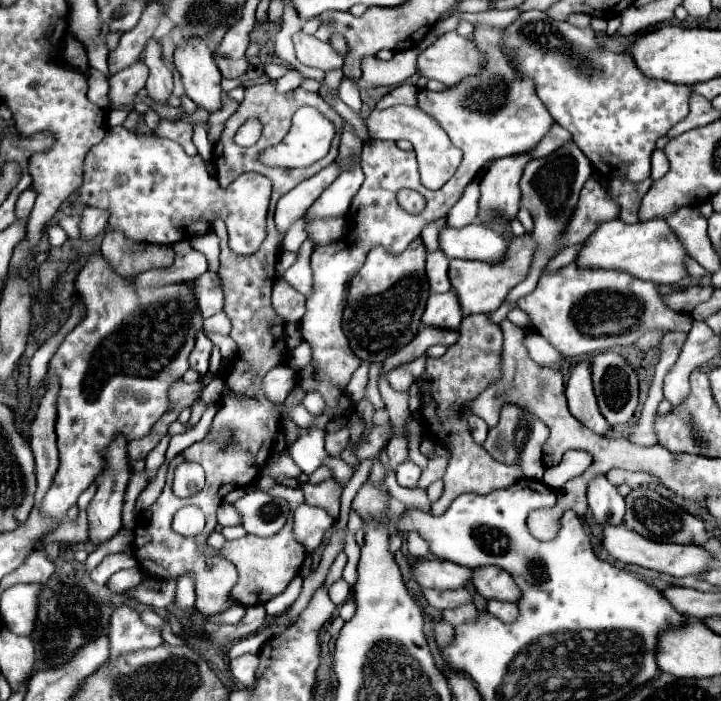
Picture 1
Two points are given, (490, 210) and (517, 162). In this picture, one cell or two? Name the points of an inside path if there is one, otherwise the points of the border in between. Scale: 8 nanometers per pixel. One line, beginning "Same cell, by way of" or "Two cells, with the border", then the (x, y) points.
Same cell, by way of (503, 190)

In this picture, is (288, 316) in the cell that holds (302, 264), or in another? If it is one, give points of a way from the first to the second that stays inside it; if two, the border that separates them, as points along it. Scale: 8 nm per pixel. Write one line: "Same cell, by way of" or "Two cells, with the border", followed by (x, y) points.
Two cells, with the border (281, 278), (290, 282), (292, 287), (295, 287), (307, 298)

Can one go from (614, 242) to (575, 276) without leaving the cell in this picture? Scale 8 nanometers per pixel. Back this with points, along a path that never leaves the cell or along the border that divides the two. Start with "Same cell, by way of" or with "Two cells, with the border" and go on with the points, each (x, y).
Two cells, with the border (575, 261), (583, 268), (614, 268), (615, 270), (630, 272), (630, 275), (638, 279), (652, 281), (652, 283), (657, 283), (658, 286)

